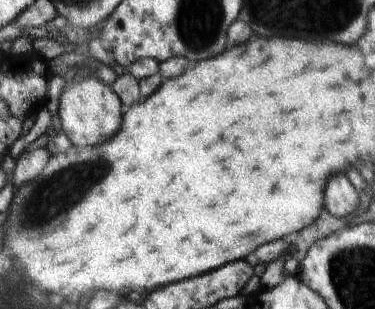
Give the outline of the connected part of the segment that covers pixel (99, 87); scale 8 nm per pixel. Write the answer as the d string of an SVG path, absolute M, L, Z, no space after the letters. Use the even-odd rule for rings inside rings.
M75 69L68 70L66 86L62 90L59 99L58 114L60 114L60 124L62 132L74 146L98 146L102 142L110 140L120 132L120 99L118 94L112 92L110 86L102 84L94 76L75 76Z

